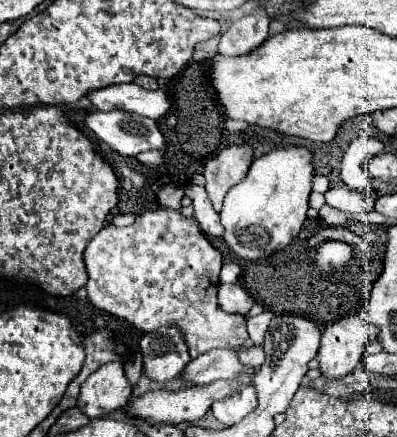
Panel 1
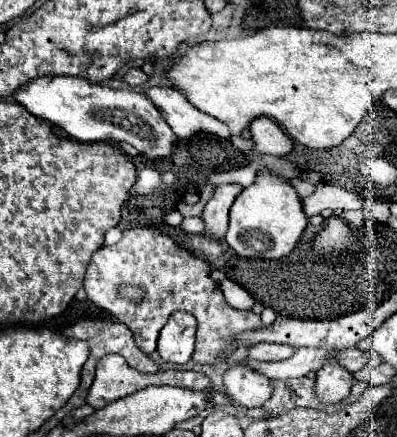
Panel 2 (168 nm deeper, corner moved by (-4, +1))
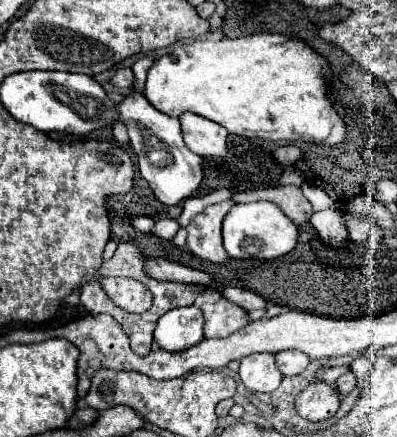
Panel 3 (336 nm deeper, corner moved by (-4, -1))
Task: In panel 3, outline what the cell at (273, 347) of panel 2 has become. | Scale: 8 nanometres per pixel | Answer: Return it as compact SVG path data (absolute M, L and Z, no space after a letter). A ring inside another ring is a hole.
M281 351L275 355L275 359L283 375L301 375L311 363L311 359L303 355L303 351Z

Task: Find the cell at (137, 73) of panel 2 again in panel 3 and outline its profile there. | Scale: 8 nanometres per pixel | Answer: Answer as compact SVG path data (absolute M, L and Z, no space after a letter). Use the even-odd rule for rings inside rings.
M117 69L109 83L119 89L129 89L133 85L133 71L131 69Z

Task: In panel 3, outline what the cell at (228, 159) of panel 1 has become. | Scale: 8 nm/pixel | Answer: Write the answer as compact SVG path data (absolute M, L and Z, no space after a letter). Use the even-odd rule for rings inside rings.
M233 201L211 205L187 225L187 247L191 255L219 265L227 261L221 239L221 221L231 209L231 205Z

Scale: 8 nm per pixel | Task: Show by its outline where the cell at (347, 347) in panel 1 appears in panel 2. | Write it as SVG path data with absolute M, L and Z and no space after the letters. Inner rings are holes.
M331 359L331 361L327 361L327 365L323 365L317 371L315 393L325 403L337 403L349 395L353 381L355 381L353 373L343 369L339 365L339 361Z

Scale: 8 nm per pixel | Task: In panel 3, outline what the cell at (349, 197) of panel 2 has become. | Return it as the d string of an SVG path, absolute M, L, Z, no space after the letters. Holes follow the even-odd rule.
M298 186L256 188L247 193L241 191L241 193L231 195L233 203L247 203L247 201L259 201L259 199L267 199L267 201L275 203L297 225L307 223L313 215L309 201L303 197L302 190Z

